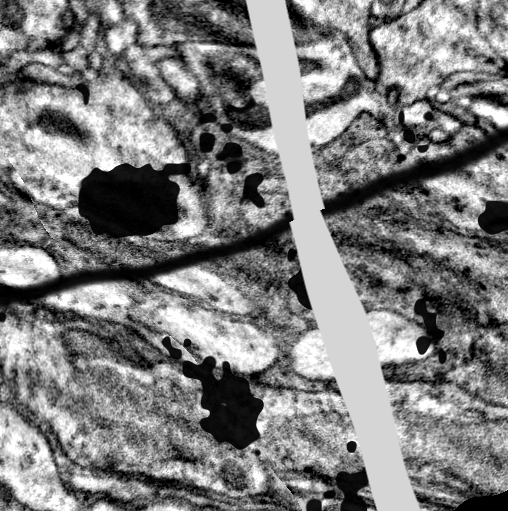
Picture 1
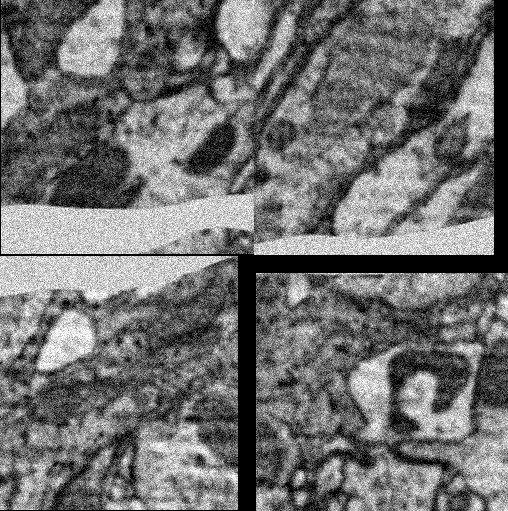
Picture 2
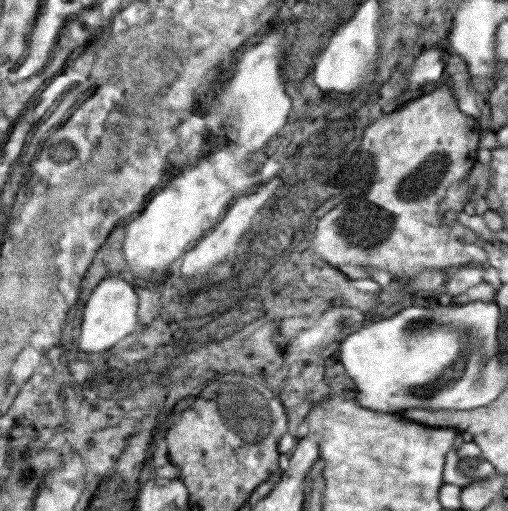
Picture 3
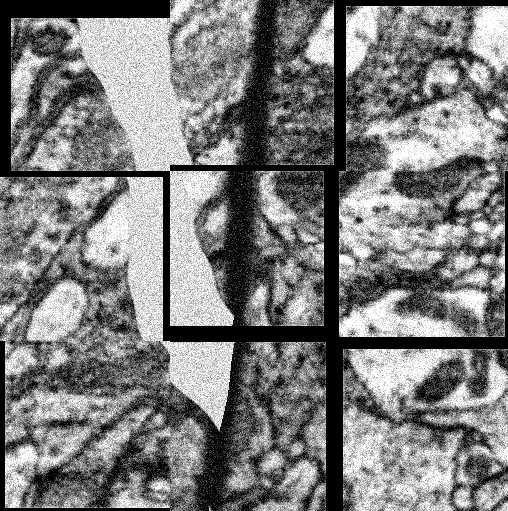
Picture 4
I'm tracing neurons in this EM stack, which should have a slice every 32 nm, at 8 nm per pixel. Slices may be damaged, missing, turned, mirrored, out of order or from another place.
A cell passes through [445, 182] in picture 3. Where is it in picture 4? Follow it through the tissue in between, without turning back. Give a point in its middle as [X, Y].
[352, 195]

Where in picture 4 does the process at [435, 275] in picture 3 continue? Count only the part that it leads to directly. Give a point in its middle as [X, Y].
[423, 261]

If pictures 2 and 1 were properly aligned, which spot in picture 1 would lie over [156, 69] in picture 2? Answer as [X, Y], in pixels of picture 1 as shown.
[18, 218]

